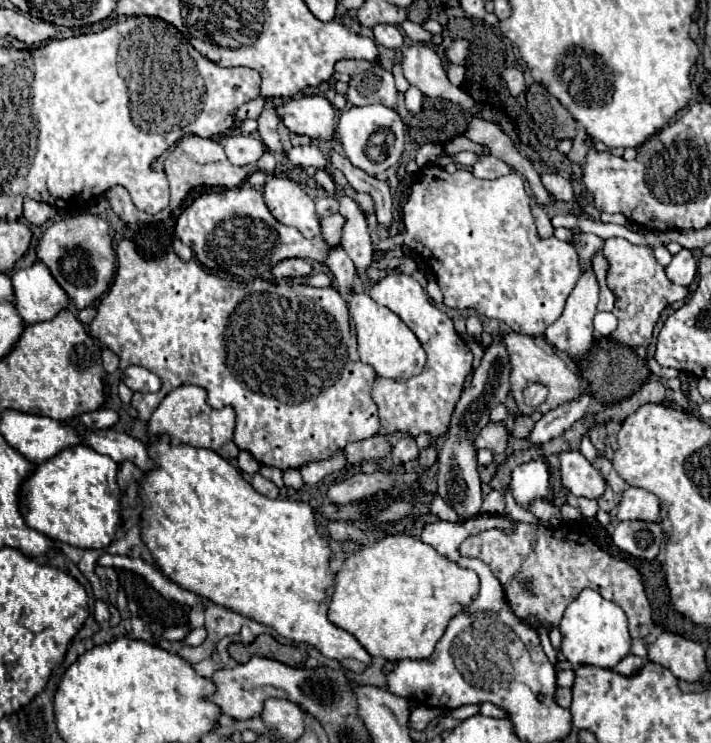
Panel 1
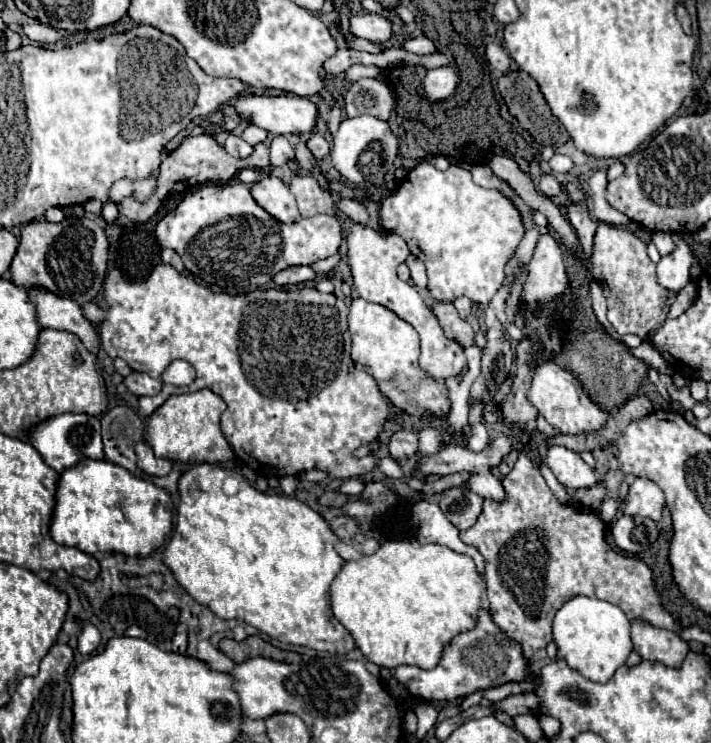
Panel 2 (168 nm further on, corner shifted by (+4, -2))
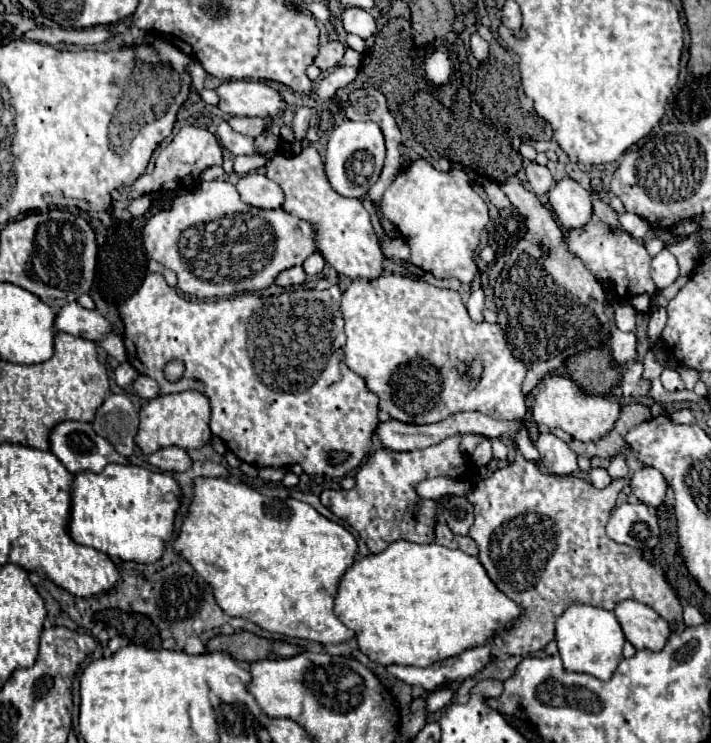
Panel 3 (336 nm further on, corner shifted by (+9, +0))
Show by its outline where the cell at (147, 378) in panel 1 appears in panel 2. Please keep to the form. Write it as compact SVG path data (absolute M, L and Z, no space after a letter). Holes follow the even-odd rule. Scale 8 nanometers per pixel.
M137 371L127 375L123 379L123 383L137 397L141 397L141 395L157 395L161 391L161 387L163 387L161 379L155 379L151 375L147 375L147 373L137 373Z

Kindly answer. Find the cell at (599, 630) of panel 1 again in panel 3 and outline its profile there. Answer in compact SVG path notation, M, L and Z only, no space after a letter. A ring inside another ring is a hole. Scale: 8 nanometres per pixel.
M572 605L556 621L556 643L560 649L560 657L564 661L564 667L568 671L588 673L588 675L594 675L596 679L608 681L620 663L622 647L626 639L612 611L590 607L590 605Z

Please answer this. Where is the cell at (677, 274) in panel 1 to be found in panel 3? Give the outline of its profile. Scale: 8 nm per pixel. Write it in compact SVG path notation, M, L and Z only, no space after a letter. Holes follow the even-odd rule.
M662 249L652 259L652 279L658 289L664 289L664 287L672 285L676 281L676 277L678 277L678 261L668 249Z

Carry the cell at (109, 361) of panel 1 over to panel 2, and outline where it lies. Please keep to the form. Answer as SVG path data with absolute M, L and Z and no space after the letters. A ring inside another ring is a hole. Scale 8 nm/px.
M31 287L29 297L35 303L39 327L71 331L85 343L85 347L91 353L95 353L95 355L99 353L101 345L99 345L97 331L95 331L93 323L89 323L83 317L79 303L75 303L73 299L53 295L51 291L45 291L45 287Z

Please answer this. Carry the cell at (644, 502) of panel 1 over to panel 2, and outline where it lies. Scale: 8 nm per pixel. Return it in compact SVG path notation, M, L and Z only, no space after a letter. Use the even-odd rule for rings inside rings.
M635 479L635 483L629 487L623 515L639 515L639 517L649 517L653 521L659 521L663 505L665 505L663 491L653 481Z

